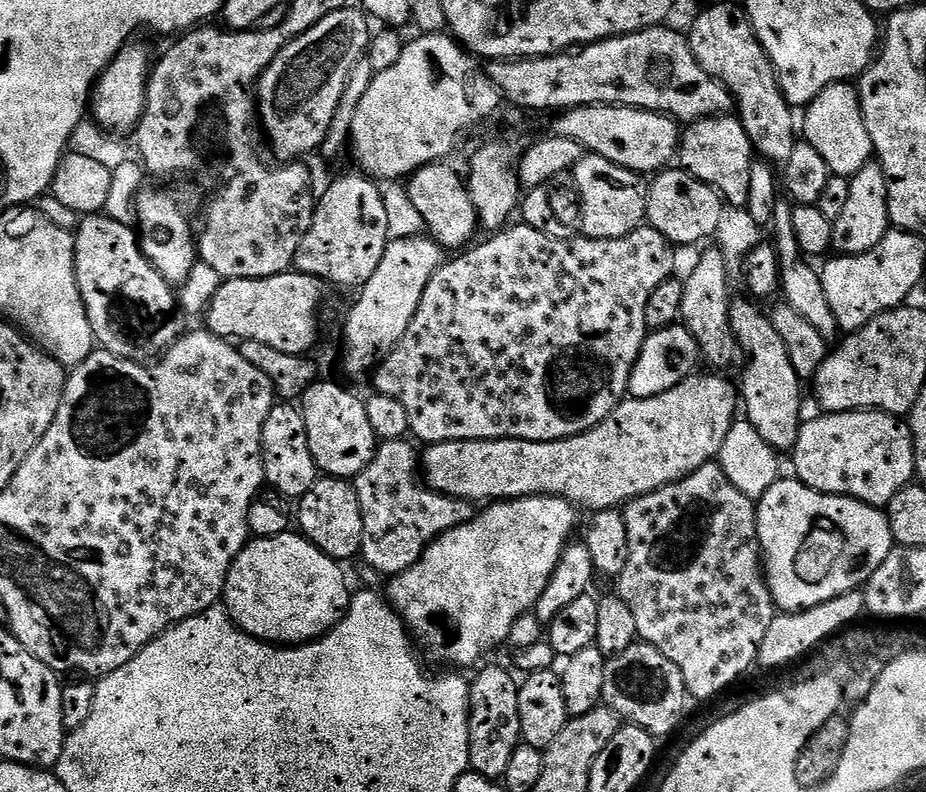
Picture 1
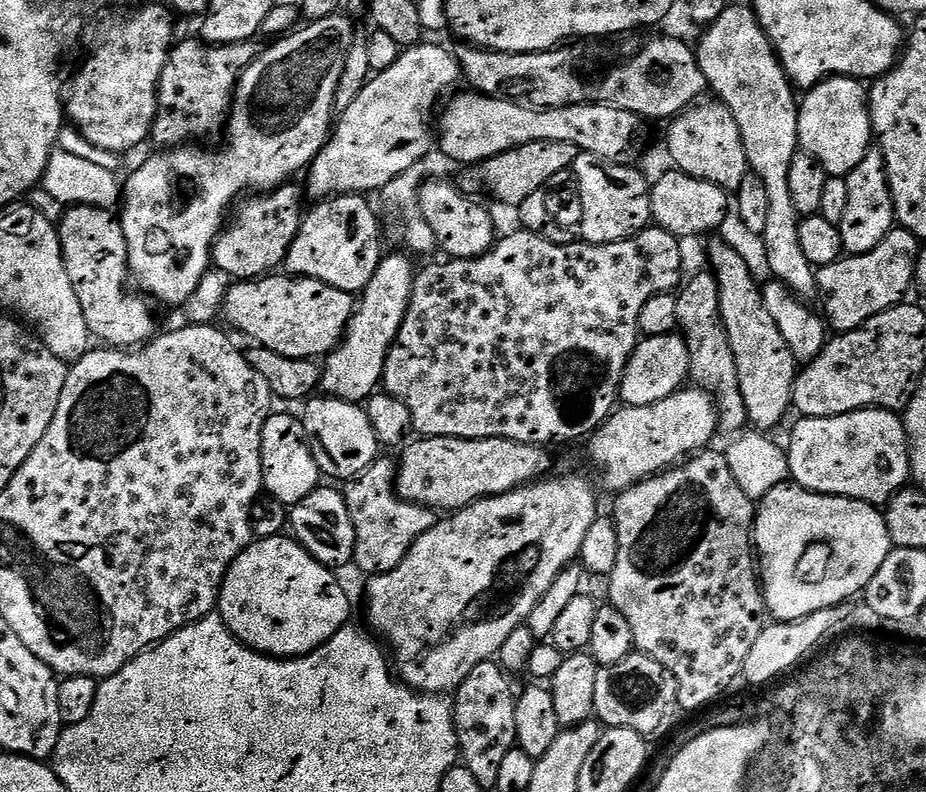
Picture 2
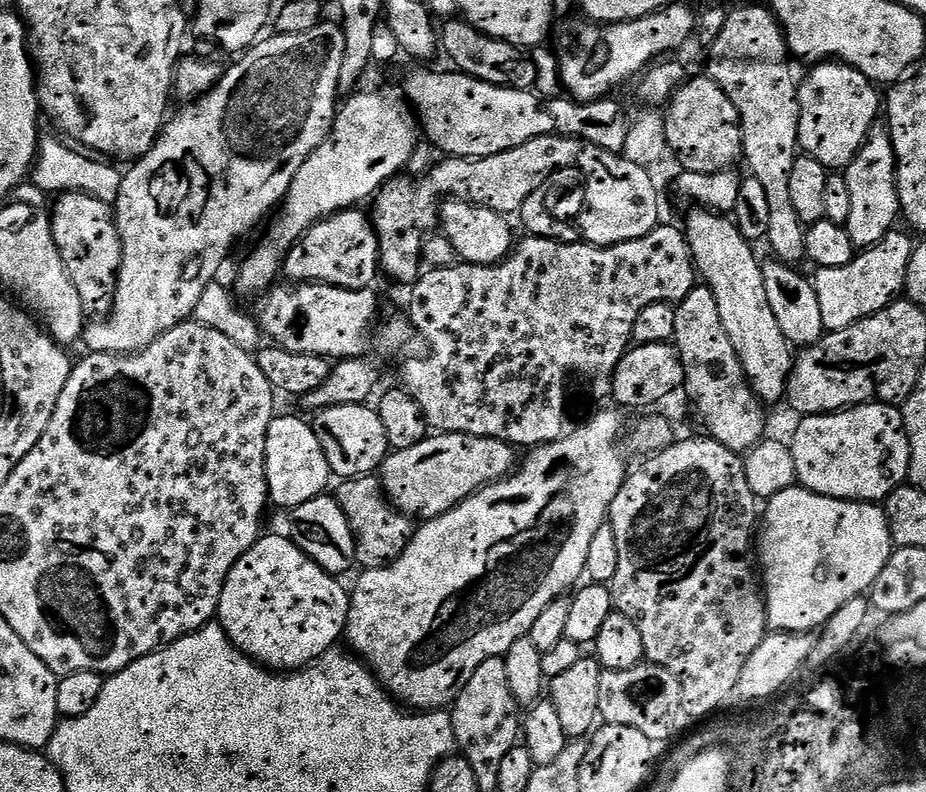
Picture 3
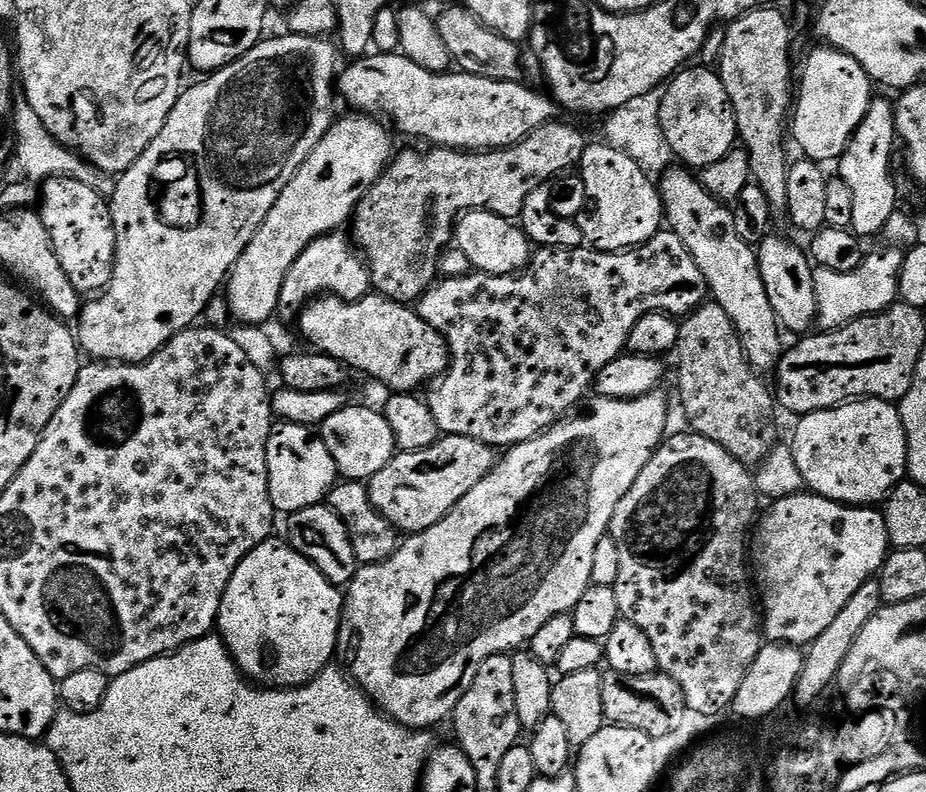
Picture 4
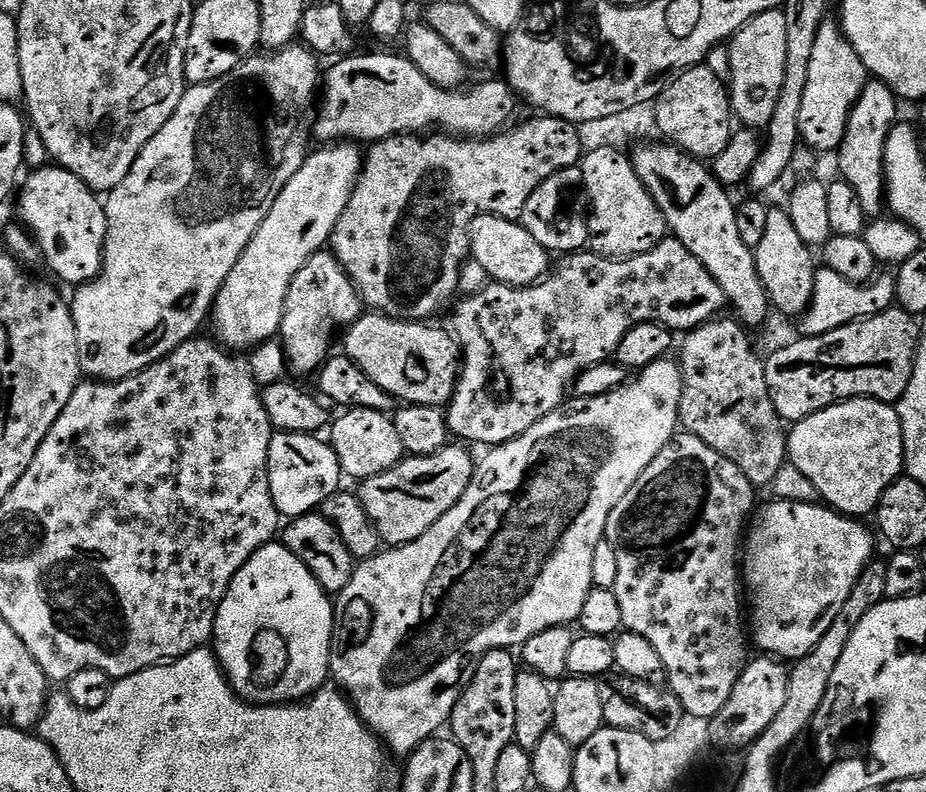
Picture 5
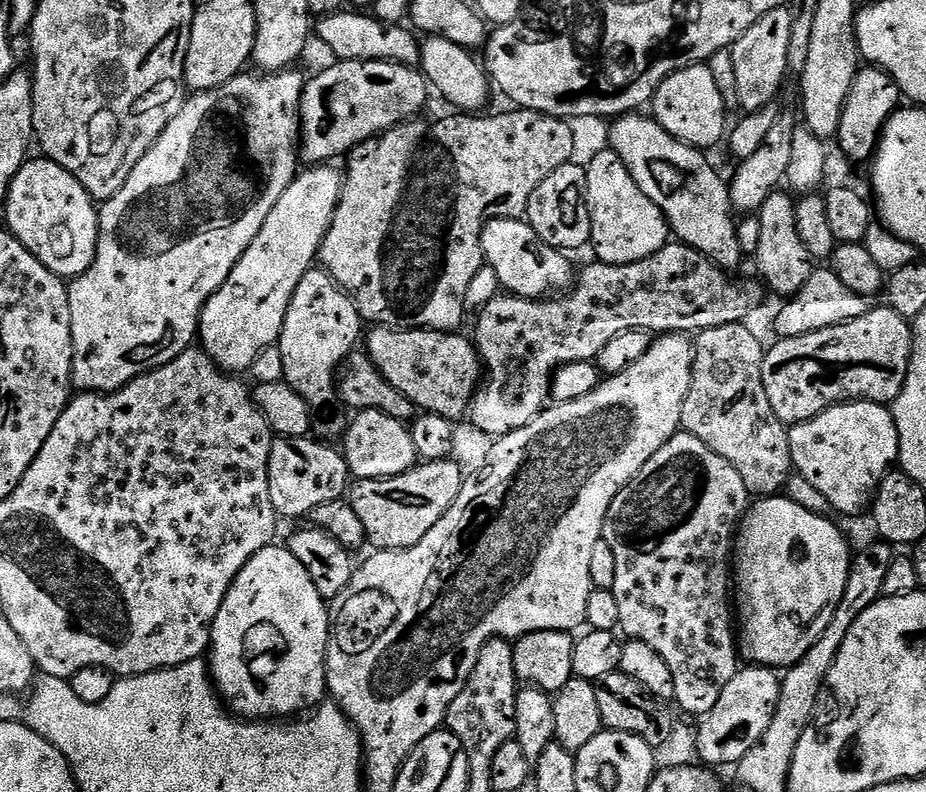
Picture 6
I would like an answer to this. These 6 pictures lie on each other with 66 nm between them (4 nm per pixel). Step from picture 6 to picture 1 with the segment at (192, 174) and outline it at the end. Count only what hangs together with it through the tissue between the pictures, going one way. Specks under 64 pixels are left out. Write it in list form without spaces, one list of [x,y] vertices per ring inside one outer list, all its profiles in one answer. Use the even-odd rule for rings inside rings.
[[[359,7],[338,10],[290,41],[261,74],[258,120],[267,143],[268,140],[272,143],[281,161],[299,161],[307,152],[315,153],[324,143],[326,130],[330,130],[330,122],[334,122],[334,110],[338,110],[338,102],[342,102],[342,90],[346,90],[350,70],[365,59],[370,39],[368,24],[369,17]],[[145,187],[138,196],[138,220],[140,216],[139,242],[144,257],[162,274],[162,278],[173,286],[184,283],[184,279],[198,263],[198,236],[192,232],[192,220],[184,209],[184,200],[168,188]]]

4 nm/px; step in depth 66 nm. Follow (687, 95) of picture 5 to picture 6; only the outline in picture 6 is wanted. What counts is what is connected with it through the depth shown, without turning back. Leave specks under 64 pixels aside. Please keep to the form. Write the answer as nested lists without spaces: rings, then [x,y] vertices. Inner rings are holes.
[[[707,63],[692,64],[689,68],[670,74],[670,78],[666,78],[653,94],[650,112],[674,138],[701,150],[709,150],[720,139],[721,143],[730,128],[730,110],[724,105],[722,90],[718,90],[714,74],[710,74]]]

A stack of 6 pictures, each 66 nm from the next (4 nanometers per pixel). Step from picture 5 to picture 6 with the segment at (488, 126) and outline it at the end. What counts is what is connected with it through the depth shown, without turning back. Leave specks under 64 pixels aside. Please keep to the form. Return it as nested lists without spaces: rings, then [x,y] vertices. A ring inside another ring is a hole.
[[[390,61],[332,62],[304,85],[300,99],[298,152],[303,163],[320,166],[348,153],[371,136],[419,117],[428,100],[430,85],[415,67]]]

